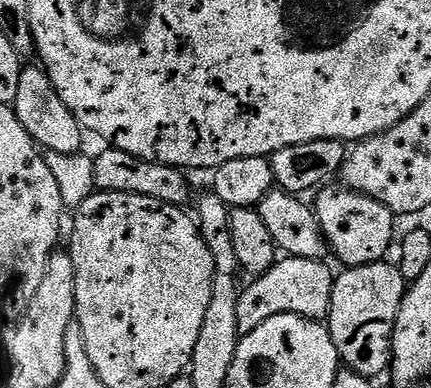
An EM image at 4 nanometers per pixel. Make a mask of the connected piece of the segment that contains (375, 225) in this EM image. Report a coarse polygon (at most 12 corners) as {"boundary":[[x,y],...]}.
{"boundary":[[344,185],[316,192],[328,250],[345,267],[394,246],[393,212]]}

